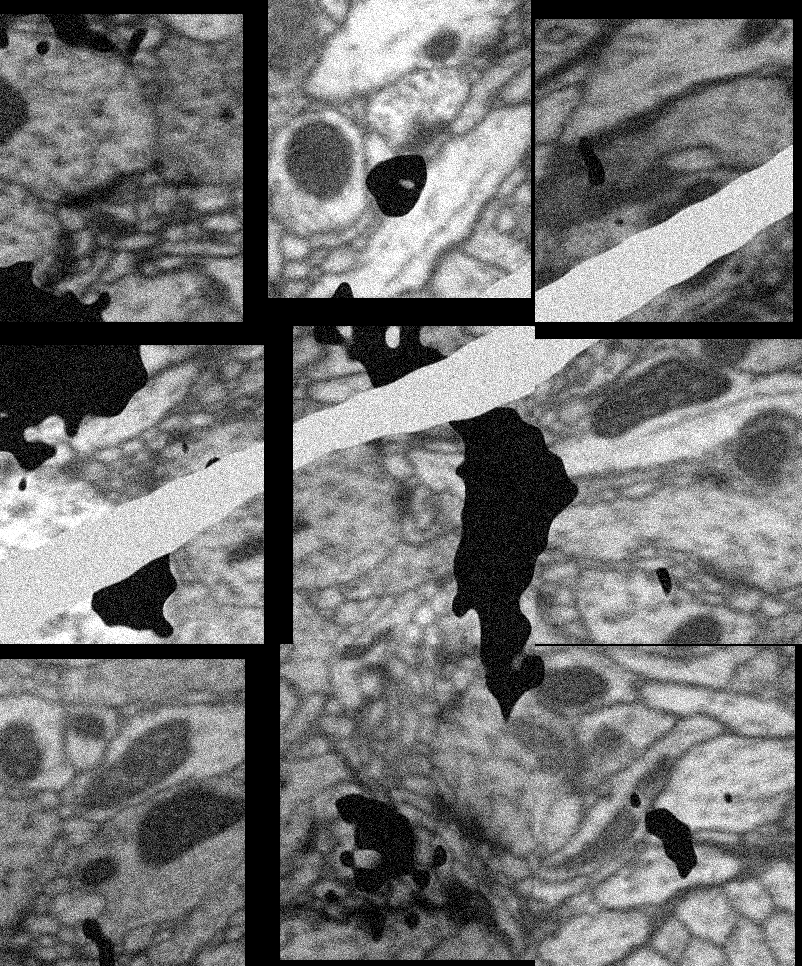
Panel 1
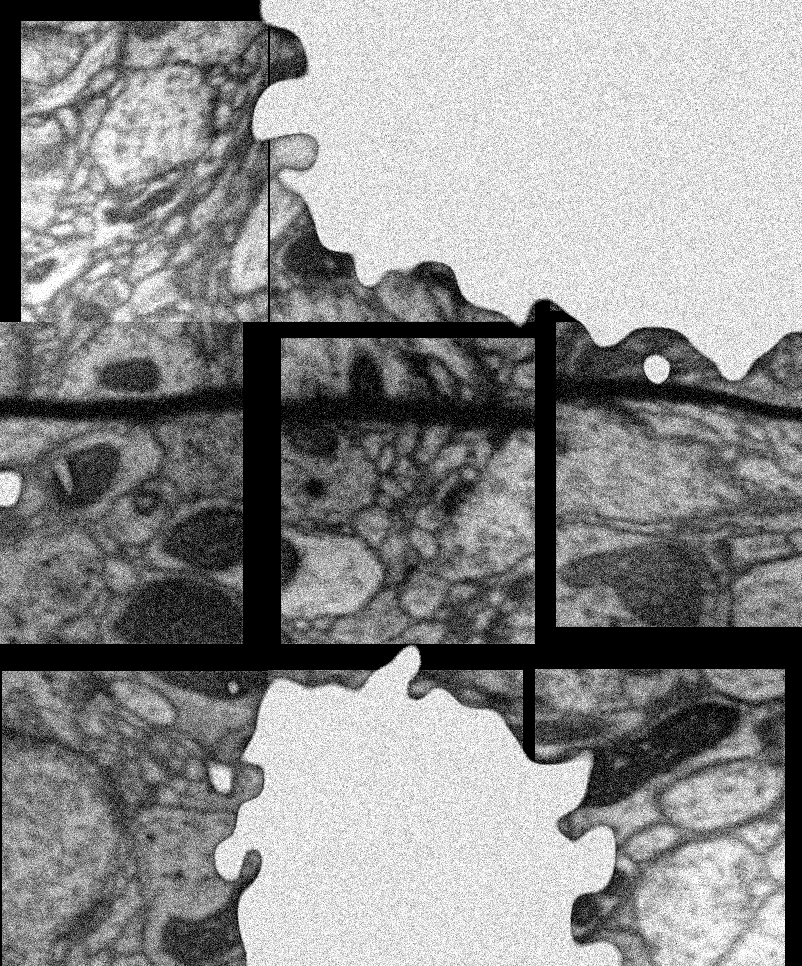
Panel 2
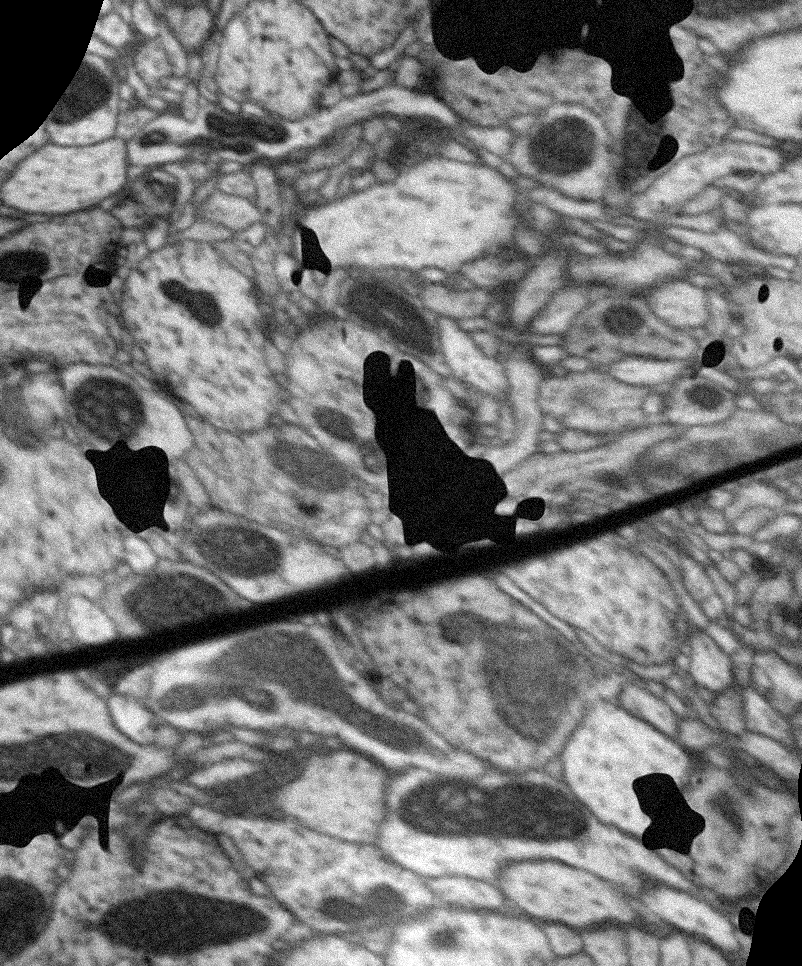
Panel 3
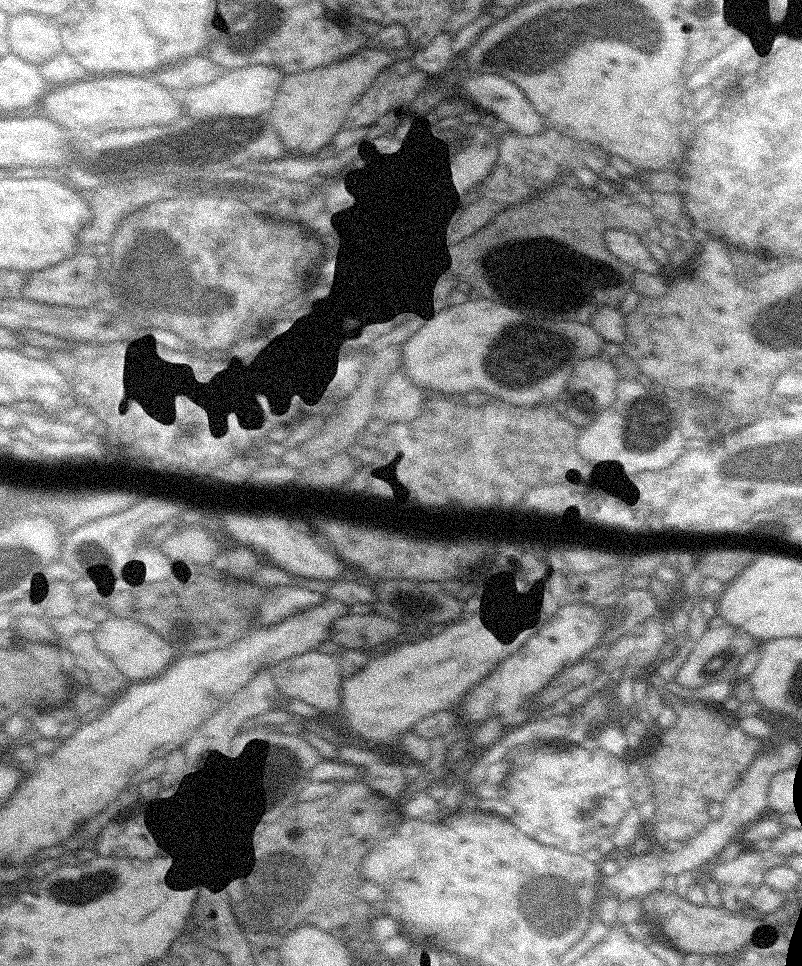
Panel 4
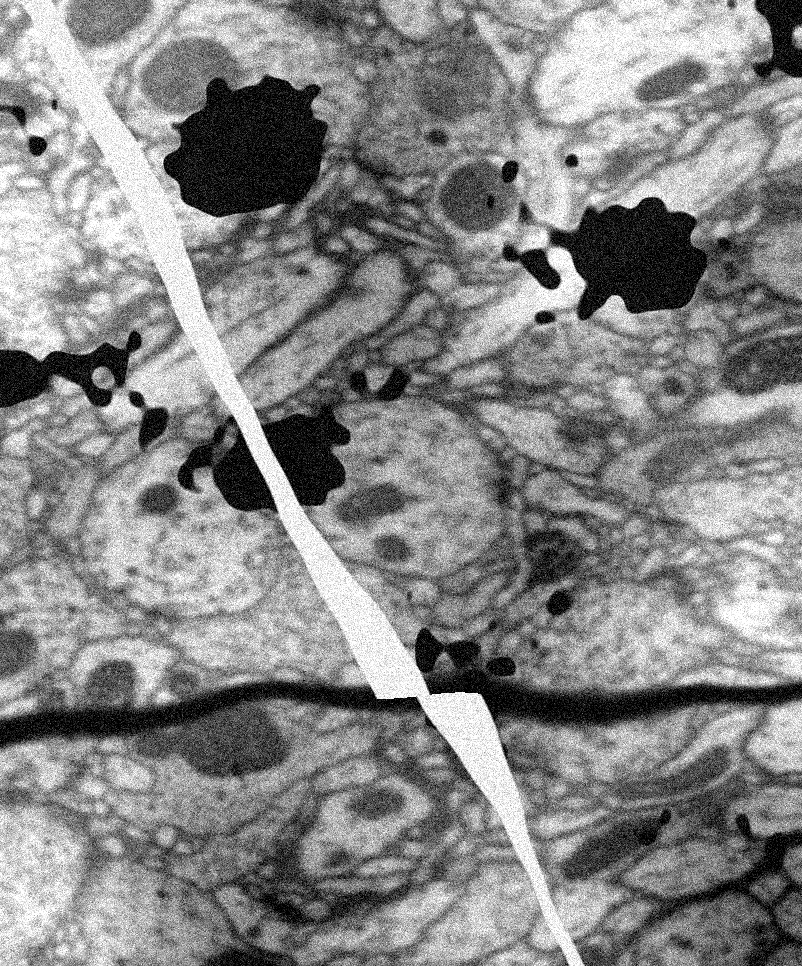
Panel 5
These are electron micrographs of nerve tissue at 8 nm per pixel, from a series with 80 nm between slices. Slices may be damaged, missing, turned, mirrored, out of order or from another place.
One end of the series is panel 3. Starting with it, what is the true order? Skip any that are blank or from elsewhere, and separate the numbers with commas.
3, 2, 4, 5, 1

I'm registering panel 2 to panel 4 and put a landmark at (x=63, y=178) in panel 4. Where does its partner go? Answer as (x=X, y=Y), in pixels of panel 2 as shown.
(x=742, y=702)

